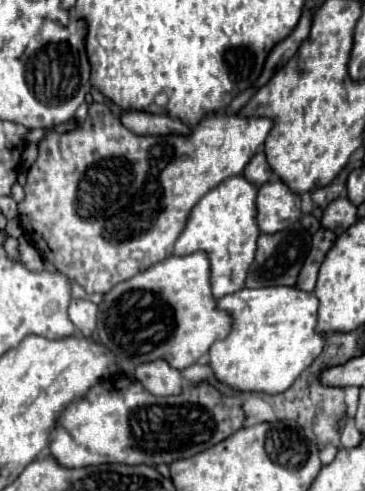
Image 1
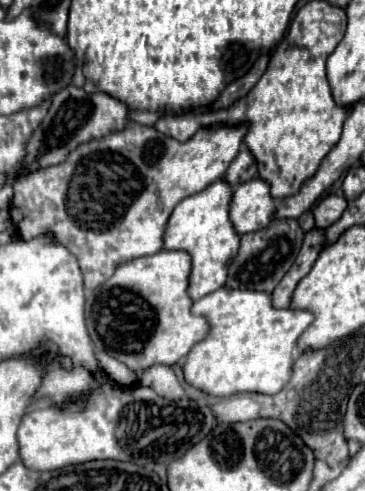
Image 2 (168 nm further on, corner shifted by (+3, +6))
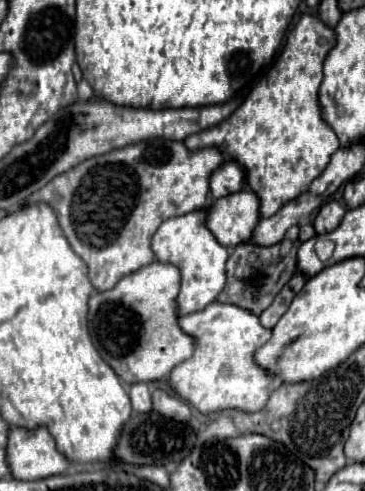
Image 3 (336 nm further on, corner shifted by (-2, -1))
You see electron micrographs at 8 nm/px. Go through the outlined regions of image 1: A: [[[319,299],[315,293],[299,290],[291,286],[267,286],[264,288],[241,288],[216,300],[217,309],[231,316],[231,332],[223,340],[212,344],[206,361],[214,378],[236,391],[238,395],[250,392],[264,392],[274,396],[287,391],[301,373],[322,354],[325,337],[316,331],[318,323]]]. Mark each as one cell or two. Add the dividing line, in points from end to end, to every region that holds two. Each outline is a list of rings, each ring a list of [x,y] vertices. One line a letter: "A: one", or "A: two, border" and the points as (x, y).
A: one

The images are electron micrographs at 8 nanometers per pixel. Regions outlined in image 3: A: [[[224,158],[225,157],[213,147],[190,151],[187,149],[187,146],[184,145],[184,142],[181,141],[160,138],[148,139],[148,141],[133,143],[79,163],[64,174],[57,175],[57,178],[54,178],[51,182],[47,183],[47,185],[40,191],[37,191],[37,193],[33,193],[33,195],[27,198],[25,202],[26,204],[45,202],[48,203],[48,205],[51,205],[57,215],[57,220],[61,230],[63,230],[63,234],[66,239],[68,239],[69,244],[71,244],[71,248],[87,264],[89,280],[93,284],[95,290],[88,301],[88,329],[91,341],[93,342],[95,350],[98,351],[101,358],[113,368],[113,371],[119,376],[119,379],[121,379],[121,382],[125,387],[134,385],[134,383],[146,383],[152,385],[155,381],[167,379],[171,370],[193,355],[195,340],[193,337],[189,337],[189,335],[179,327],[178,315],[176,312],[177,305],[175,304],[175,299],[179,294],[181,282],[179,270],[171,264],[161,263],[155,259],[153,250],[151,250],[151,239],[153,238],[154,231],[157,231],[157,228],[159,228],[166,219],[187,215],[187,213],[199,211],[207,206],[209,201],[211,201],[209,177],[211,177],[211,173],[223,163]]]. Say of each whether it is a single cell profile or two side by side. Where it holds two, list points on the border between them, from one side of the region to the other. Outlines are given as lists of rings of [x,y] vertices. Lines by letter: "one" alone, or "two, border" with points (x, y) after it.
A: two, border (155, 260), (123, 276), (107, 290), (95, 291)

